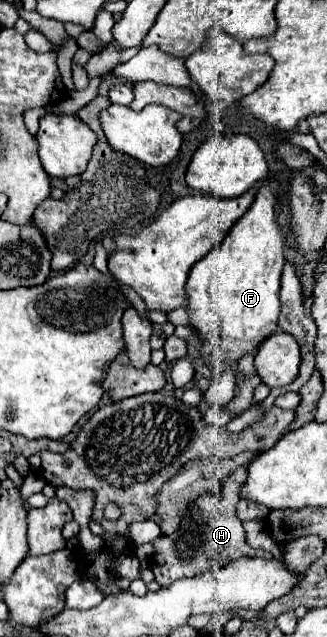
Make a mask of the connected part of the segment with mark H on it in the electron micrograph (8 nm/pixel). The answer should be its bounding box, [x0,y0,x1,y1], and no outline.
[148,468,272,586]

